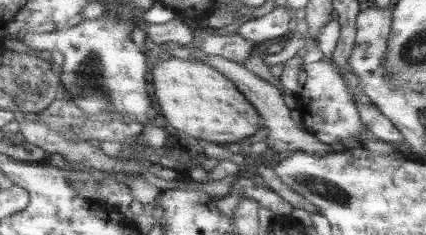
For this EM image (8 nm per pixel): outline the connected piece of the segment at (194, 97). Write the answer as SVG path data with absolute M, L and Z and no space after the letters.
M165 55L150 70L154 102L172 132L215 144L239 142L262 126L256 110L220 72L205 64Z

